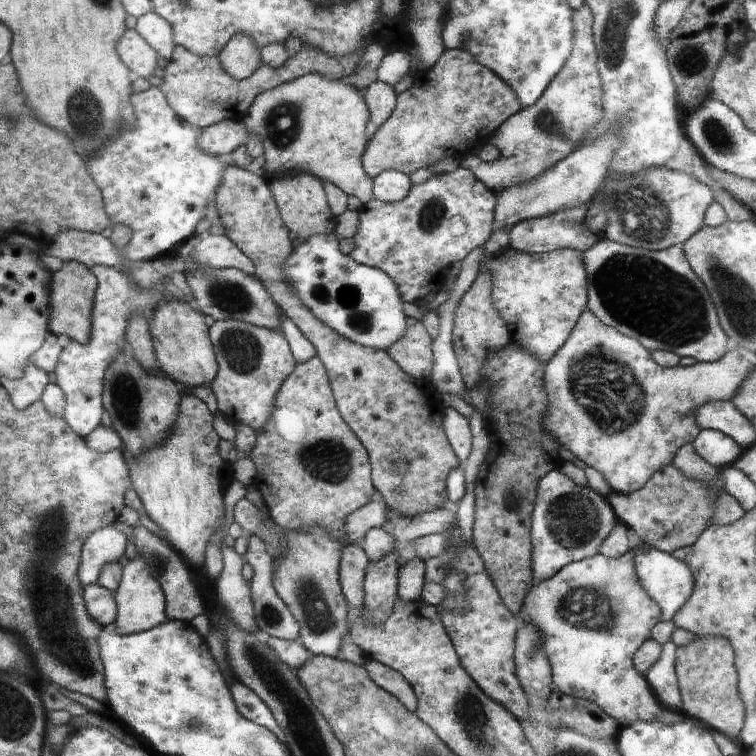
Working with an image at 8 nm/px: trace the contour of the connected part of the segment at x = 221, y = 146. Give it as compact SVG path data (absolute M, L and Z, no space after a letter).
M225 120L207 126L198 135L202 150L224 157L247 138L247 130L241 120Z

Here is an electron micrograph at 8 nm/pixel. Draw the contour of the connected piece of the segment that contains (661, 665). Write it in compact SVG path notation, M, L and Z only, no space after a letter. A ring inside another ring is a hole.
M672 641L661 648L658 660L644 675L652 687L652 692L662 702L662 706L680 711L684 703L681 699L681 689L677 678L676 660L678 646Z

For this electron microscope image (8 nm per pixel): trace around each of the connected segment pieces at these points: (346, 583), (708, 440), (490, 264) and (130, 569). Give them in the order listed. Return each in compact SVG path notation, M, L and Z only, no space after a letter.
M359 543L343 549L340 568L341 589L350 606L358 610L365 600L365 572L369 561L368 555Z
M701 429L692 446L706 462L719 469L732 466L742 454L741 446L731 436L714 429Z
M508 246L498 256L484 256L480 271L493 276L493 305L511 332L510 343L528 349L541 363L546 364L554 358L573 332L581 314L588 308L588 274L584 252L564 249L538 254L517 251Z
M137 554L132 560L124 558L122 564L123 574L120 586L114 592L117 601L117 620L113 622L114 630L119 635L129 635L164 625L168 620L165 593L162 590L161 583L149 571L145 559Z

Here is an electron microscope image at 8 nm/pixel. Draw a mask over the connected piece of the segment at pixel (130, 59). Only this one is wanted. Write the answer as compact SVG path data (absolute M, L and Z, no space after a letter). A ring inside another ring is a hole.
M126 29L118 44L116 52L126 66L130 66L134 78L147 79L153 74L158 62L158 53L136 32L136 29Z

